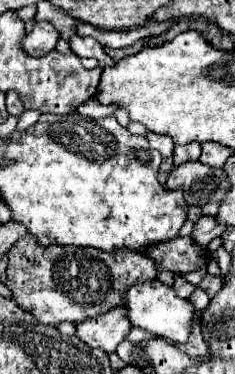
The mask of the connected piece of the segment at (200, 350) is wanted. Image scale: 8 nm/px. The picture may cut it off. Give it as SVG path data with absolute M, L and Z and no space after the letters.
M196 316L192 325L192 332L189 340L184 344L176 344L178 349L191 357L207 357L210 355L207 343L203 339L201 327L199 324L199 316Z

